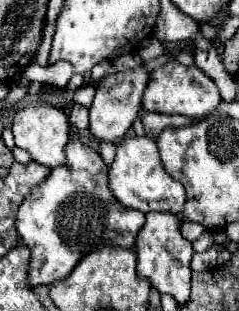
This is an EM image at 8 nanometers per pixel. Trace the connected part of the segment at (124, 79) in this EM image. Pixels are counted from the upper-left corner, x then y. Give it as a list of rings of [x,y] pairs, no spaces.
[[[140,65],[136,69],[124,69],[120,73],[104,77],[98,83],[96,97],[90,107],[90,131],[96,139],[112,141],[112,143],[118,143],[116,139],[124,139],[124,135],[128,133],[128,129],[132,127],[134,119],[142,109],[142,95],[144,95],[148,77],[150,77],[150,71],[144,65]]]

